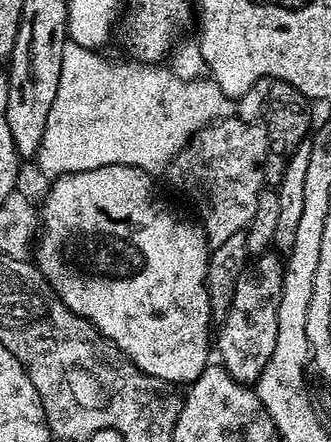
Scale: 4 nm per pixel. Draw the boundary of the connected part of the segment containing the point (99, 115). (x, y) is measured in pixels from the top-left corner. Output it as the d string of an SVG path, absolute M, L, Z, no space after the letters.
M67 40L62 56L62 66L60 67L60 83L56 87L56 99L52 99L52 111L48 111L48 123L44 123L44 139L38 148L36 164L44 176L49 179L66 177L70 173L83 173L92 171L96 167L112 167L113 165L127 165L142 169L151 175L157 175L158 172L169 170L174 156L181 149L186 148L186 144L197 135L206 125L213 125L216 121L221 121L224 117L229 117L235 112L236 105L231 98L220 91L218 82L213 79L199 79L197 81L186 81L183 77L178 76L173 68L158 69L154 63L133 63L134 65L125 65L122 61L109 61L106 57L101 57L101 52L80 47L80 43Z

